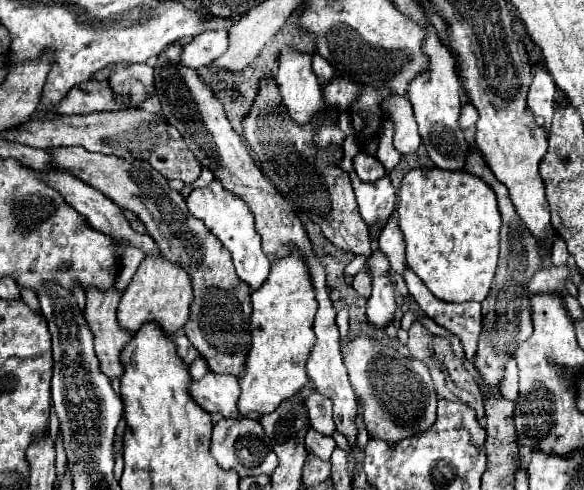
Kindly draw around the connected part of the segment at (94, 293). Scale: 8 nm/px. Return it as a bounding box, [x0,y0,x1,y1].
[85,287,131,379]

